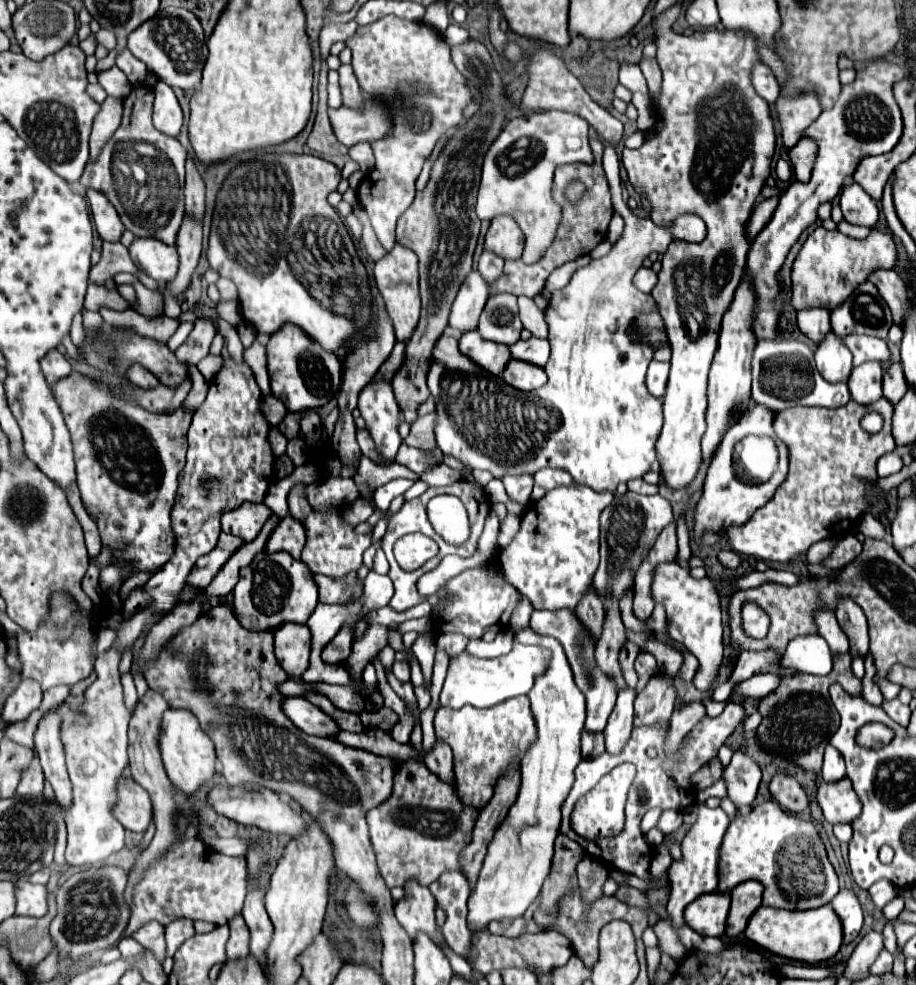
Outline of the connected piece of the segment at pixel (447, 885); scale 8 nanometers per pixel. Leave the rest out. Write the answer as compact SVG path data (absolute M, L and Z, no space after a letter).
M444 872L428 888L434 894L436 904L446 912L446 924L442 926L442 934L448 946L456 954L466 958L474 934L466 922L466 912L468 912L466 900L470 896L470 886L466 876L460 872Z

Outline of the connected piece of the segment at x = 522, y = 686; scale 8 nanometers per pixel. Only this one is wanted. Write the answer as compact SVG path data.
M514 644L510 654L498 658L478 658L464 650L448 664L444 688L440 692L440 704L450 708L462 708L466 704L474 708L490 708L508 698L528 694L534 686L534 678L548 668L548 660L550 652L528 652L528 648L520 648L520 644Z

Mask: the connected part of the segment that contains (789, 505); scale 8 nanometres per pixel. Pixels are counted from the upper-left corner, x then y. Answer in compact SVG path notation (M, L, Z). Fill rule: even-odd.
M880 398L874 404L862 406L850 400L844 408L808 408L808 406L792 406L786 410L780 410L774 414L774 432L776 436L788 446L790 452L790 470L786 480L778 486L774 496L756 510L756 514L742 524L740 528L730 528L728 530L728 540L732 548L740 554L750 554L762 560L772 560L772 562L788 562L792 558L800 558L802 554L808 552L808 548L824 538L840 538L850 528L862 514L874 514L874 516L886 516L888 514L888 502L886 496L874 496L876 494L876 462L880 456L886 452L892 452L896 448L892 440L892 404L888 400ZM866 412L878 412L884 420L882 430L876 434L866 432L860 426L860 420L864 418Z

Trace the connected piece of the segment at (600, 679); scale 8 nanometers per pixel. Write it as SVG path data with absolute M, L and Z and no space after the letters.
M568 608L556 610L556 612L534 610L532 618L530 618L530 626L540 634L554 636L556 640L560 640L560 644L564 646L564 652L568 656L570 668L574 672L574 682L586 696L586 724L584 724L584 728L588 732L602 732L604 724L606 724L606 720L614 708L614 702L616 702L616 682L598 668L596 658L594 658L596 642L592 640L592 634L588 632L588 628Z

